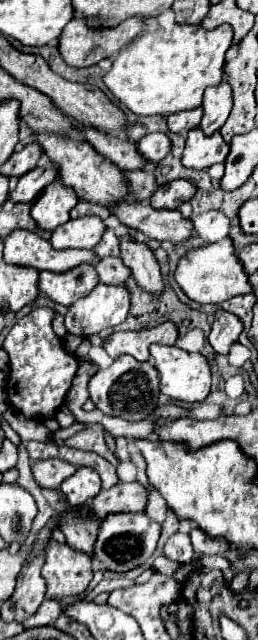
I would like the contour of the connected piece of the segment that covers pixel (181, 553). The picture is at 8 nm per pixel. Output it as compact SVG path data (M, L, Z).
M174 533L164 545L164 555L168 559L178 561L178 563L190 563L192 555L194 555L190 535L188 533Z

